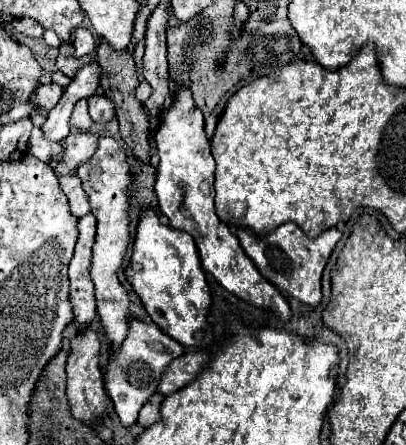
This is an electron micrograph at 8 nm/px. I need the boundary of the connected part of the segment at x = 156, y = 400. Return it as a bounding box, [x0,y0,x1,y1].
[138,393,164,427]

